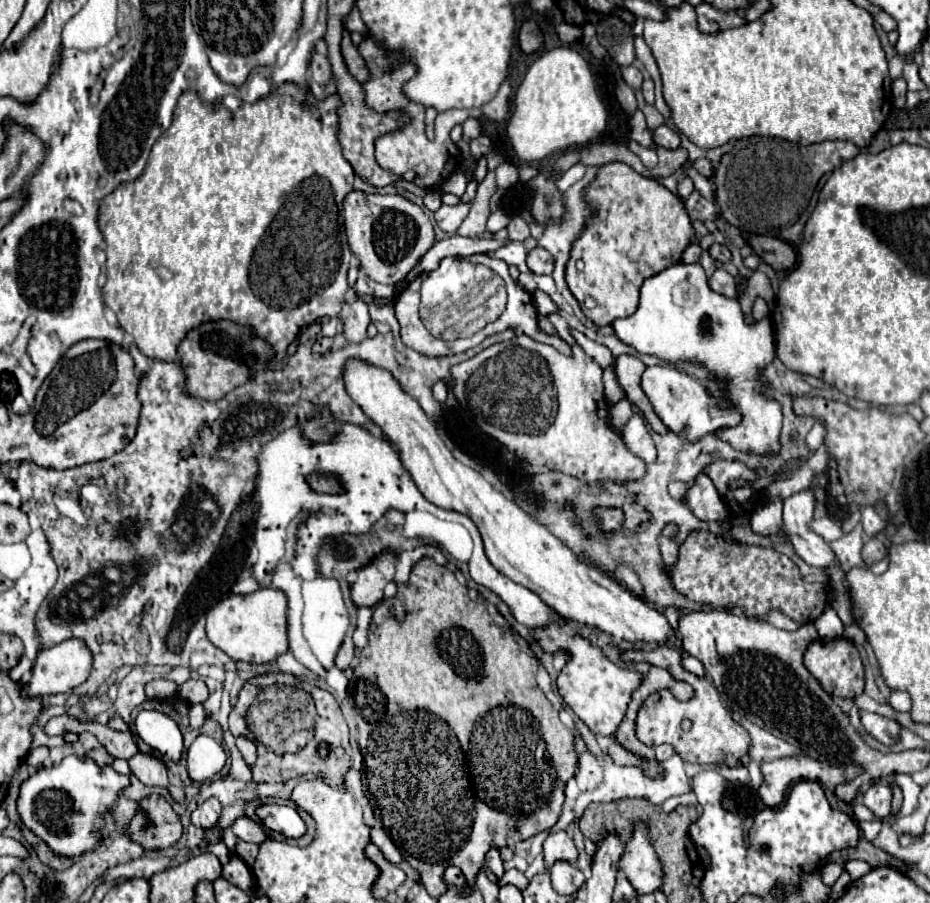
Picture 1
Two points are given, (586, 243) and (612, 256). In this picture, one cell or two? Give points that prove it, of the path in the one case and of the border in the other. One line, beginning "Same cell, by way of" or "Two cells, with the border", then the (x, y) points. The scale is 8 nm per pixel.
Same cell, by way of (597, 252)

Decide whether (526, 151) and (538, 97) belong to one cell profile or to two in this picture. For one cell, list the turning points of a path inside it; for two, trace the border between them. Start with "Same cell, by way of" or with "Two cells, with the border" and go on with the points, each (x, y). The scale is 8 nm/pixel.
Same cell, by way of (533, 123)

